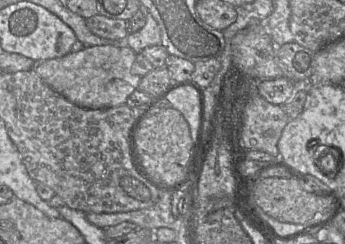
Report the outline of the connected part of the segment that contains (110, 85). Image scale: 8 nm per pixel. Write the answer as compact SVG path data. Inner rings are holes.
M93 45L79 51L72 51L63 57L37 62L32 70L54 91L79 107L111 108L126 104L128 97L138 89L142 77L131 71L136 55L128 45Z

